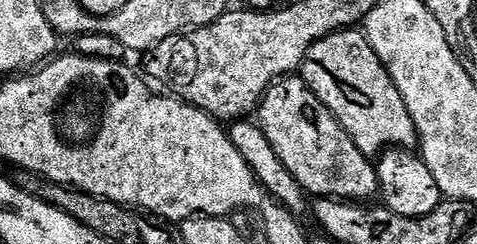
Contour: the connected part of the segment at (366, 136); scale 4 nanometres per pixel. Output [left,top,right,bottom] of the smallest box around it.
[299,30,418,157]

